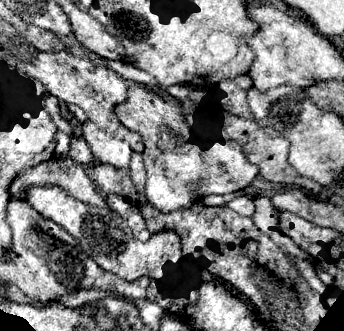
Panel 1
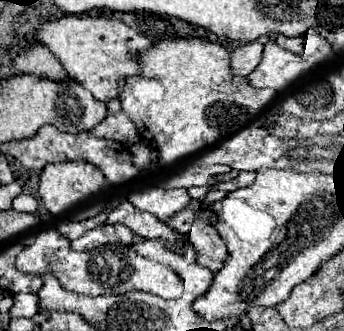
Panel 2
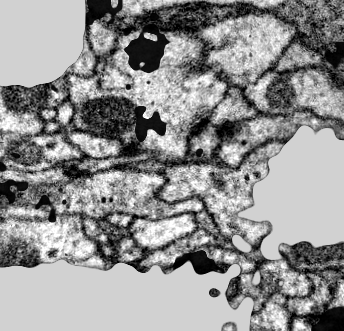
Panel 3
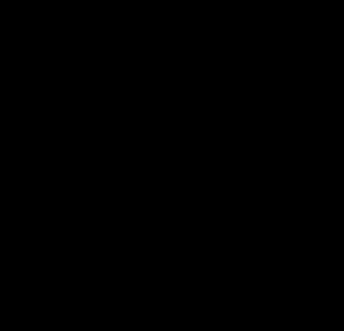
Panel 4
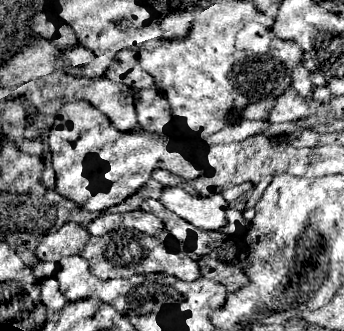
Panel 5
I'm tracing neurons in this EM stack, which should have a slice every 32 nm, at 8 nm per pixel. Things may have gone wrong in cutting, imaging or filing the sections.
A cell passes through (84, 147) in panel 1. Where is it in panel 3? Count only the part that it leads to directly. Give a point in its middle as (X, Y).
(127, 252)

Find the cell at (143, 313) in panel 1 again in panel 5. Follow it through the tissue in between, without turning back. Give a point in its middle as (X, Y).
(50, 296)

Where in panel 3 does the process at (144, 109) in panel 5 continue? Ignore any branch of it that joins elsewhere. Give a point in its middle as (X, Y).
(204, 141)

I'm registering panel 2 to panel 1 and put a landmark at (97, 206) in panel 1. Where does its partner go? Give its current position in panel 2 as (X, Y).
(132, 249)

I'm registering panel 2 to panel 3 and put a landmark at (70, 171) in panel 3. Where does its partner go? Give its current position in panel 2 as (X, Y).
(272, 122)

